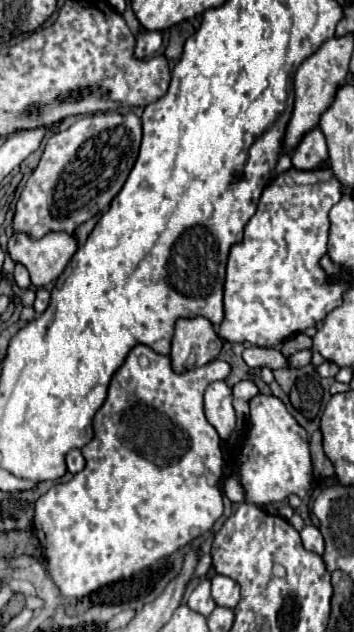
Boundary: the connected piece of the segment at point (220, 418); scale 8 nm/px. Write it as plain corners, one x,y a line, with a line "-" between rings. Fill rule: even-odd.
223,380
211,382
205,390
205,416
221,440
229,440
229,436
235,432
237,416
233,410
233,396
231,388

